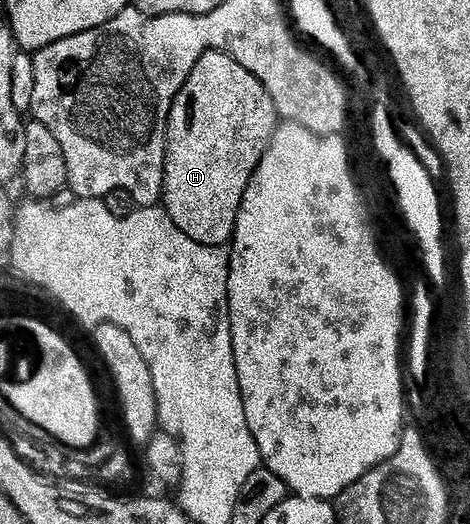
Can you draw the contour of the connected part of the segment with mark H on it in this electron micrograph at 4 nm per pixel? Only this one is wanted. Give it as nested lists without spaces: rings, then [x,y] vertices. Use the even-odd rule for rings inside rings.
[[[210,50],[196,60],[196,68],[192,68],[184,88],[180,88],[174,98],[166,125],[166,167],[161,201],[172,222],[190,240],[205,247],[218,247],[226,246],[233,239],[244,192],[279,125],[278,109],[272,96],[268,96],[264,84],[260,84],[244,64],[236,64],[232,56],[218,50]]]

